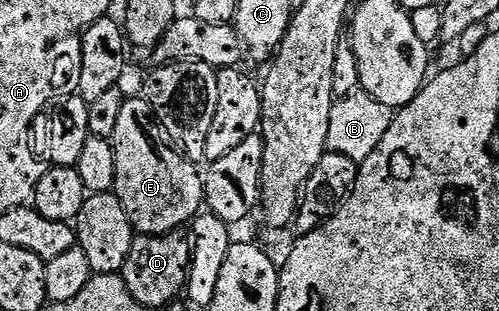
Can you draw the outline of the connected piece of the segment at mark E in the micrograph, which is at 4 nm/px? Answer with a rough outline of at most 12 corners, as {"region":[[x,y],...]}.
{"region":[[148,99],[124,101],[115,194],[138,233],[202,211],[202,173]]}

